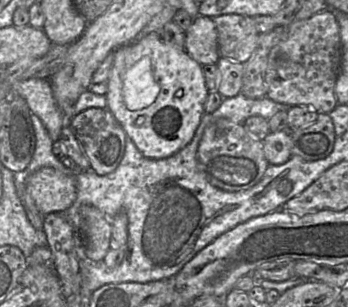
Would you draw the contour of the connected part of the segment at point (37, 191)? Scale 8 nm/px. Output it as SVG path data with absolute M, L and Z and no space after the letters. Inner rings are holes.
M50 167L30 173L26 185L37 208L44 215L67 210L77 197L74 177Z

